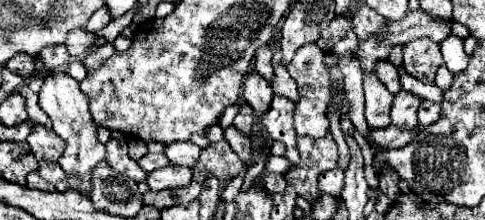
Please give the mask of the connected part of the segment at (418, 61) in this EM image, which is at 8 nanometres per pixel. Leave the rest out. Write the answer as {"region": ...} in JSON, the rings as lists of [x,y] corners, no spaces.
{"region":[[[417,38],[403,48],[405,70],[409,76],[415,76],[419,82],[433,82],[439,66],[443,64],[439,44],[429,38]]]}

